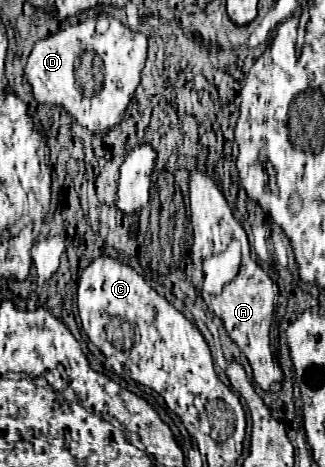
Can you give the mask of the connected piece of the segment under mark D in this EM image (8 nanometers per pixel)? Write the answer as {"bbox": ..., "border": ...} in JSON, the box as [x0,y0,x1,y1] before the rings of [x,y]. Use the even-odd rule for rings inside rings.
{"bbox":[25,16,147,134],"border":[[[107,16],[107,30],[97,34],[95,18],[91,18],[91,20],[79,22],[79,24],[75,24],[75,26],[67,26],[67,28],[63,28],[63,30],[51,34],[51,36],[39,40],[39,42],[33,46],[31,54],[29,54],[29,60],[27,60],[27,66],[25,66],[25,76],[27,76],[27,80],[29,80],[31,88],[33,88],[33,96],[35,96],[35,100],[37,100],[39,104],[59,104],[59,106],[63,106],[71,116],[75,116],[81,126],[85,126],[85,128],[89,128],[91,132],[97,132],[97,134],[99,134],[99,132],[105,132],[105,130],[109,130],[111,126],[115,126],[115,124],[121,122],[121,114],[123,114],[123,110],[127,108],[127,104],[129,104],[129,100],[131,100],[135,88],[139,86],[139,80],[141,80],[139,74],[141,74],[141,70],[143,70],[145,58],[147,58],[147,38],[145,38],[141,32],[133,32],[133,30],[131,30],[129,26],[125,26],[121,20],[117,20],[117,18],[113,18],[113,16]],[[83,50],[93,50],[95,58],[93,58],[91,62],[85,60],[85,64],[81,64],[79,56],[81,56]],[[93,72],[97,72],[99,76],[105,74],[105,76],[103,76],[103,82],[101,82],[101,80],[89,80],[91,76],[95,76]]]}

